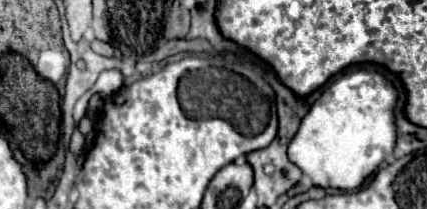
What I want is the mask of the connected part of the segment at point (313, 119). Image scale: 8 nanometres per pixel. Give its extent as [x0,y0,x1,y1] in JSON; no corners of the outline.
[289,70,395,190]

